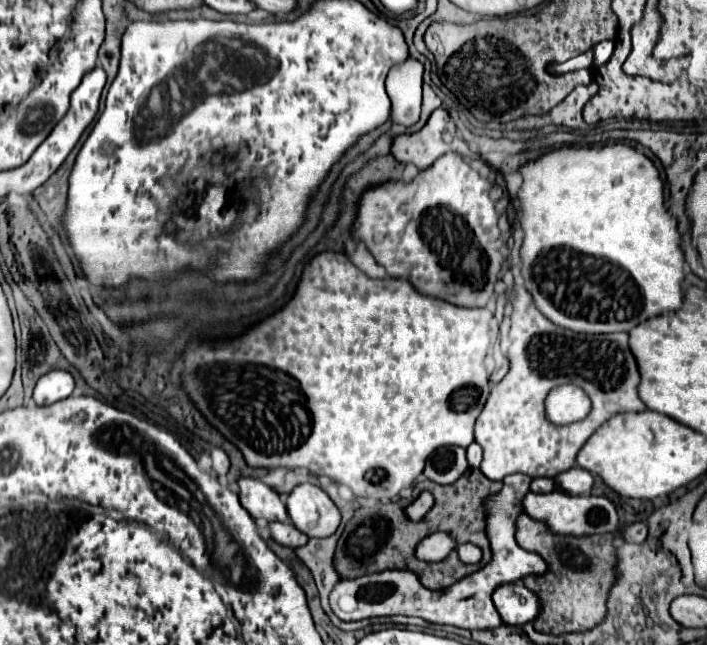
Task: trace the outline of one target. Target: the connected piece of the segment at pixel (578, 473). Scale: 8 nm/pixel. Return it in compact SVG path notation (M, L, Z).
M573 467L571 471L563 471L555 477L555 483L561 491L571 495L585 495L593 487L593 475L581 467Z

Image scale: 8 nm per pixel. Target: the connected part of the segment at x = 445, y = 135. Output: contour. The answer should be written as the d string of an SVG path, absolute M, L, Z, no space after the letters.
M439 107L431 113L425 127L417 133L395 135L391 141L391 155L401 163L413 163L419 169L427 169L437 157L455 151L463 157L471 157L471 151L463 139L455 133L455 123L447 109Z

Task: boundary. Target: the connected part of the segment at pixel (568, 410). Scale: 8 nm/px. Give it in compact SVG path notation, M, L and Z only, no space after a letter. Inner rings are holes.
M561 385L549 393L545 407L549 421L553 421L555 425L567 425L587 417L591 401L583 389L575 385Z

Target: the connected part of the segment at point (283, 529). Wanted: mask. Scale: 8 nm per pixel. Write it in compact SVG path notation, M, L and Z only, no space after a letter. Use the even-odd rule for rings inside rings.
M271 523L271 537L285 547L297 549L297 545L307 545L309 537L293 527L293 523Z

